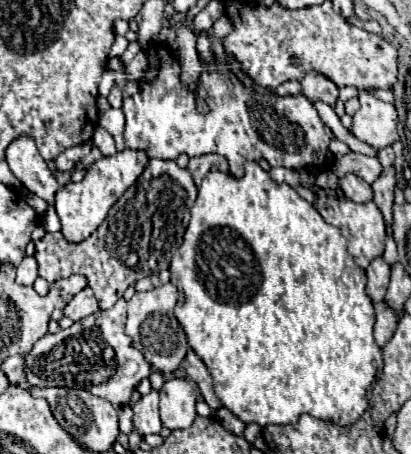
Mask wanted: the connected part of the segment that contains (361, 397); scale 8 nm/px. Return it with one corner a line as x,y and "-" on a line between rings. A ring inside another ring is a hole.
256,162
246,164
246,174
236,180
230,174
208,172
198,188
198,198
192,208
192,218
184,234
184,242
170,262
170,280
182,292
176,304
176,318
188,336
190,348
202,358
208,372
214,378
214,392
220,402
242,422
256,422
260,426
268,424
296,424
302,414
310,414
318,420
332,420
336,426
352,426
368,408
370,388
376,380
378,370
384,368
382,348
374,342
374,304
366,294
366,272
354,264
346,250
346,240
338,228
324,222
318,210
302,200
296,190
288,184
276,184
268,172
264,172

